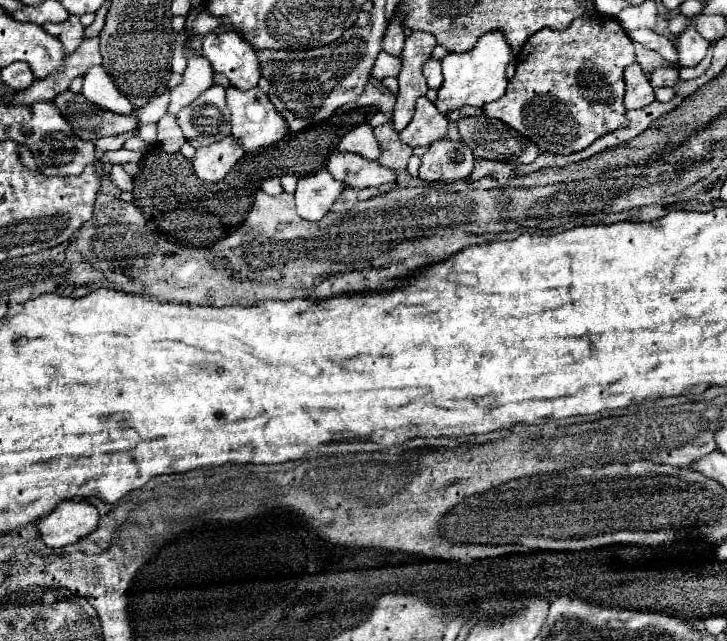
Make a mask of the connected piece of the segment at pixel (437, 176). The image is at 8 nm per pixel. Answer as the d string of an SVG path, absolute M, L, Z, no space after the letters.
M440 140L430 144L428 152L422 156L420 178L422 180L462 180L468 178L474 170L472 150L454 140Z

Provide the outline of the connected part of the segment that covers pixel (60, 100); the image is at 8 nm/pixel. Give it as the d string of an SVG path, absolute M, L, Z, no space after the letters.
M70 90L56 94L52 102L60 110L62 118L66 118L66 122L72 126L74 134L82 140L96 142L102 136L114 136L134 130L138 124L136 116L112 114L86 102L82 94L74 94Z

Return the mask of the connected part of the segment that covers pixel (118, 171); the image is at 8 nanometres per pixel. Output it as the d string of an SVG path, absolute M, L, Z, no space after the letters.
M114 164L110 171L114 184L122 191L132 191L134 188L133 178L130 177L119 164Z

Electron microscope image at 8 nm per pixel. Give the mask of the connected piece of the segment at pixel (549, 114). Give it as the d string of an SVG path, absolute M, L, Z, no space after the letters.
M596 12L584 14L566 30L542 28L532 34L520 48L516 58L516 74L510 80L506 94L482 106L484 114L512 126L522 136L530 138L540 150L552 154L570 154L588 148L596 138L626 126L624 116L624 68L634 64L634 44L616 18L600 16Z

